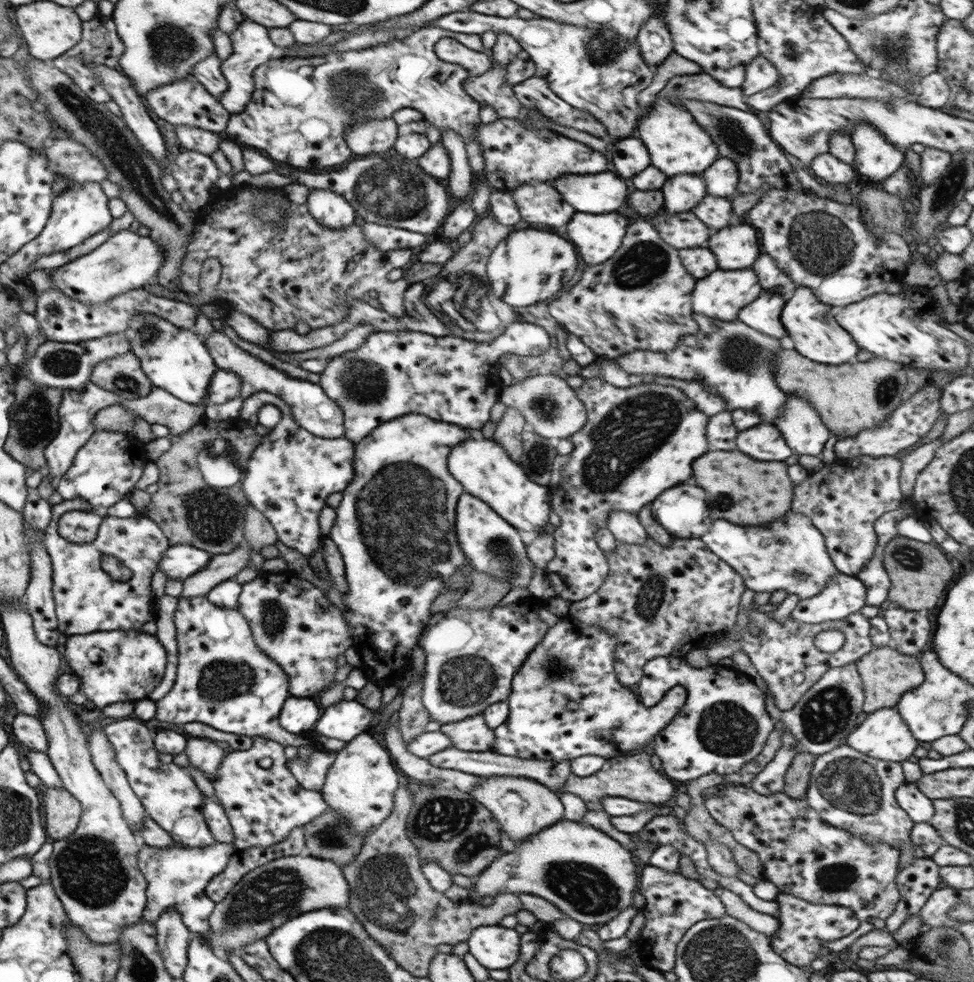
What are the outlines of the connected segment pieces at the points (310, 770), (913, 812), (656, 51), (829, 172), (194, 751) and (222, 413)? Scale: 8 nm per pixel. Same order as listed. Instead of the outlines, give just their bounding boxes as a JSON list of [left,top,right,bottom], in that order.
[[285,749,335,791],[894,782,933,823],[635,16,674,65],[809,152,855,185],[184,738,223,781],[203,329,343,441]]

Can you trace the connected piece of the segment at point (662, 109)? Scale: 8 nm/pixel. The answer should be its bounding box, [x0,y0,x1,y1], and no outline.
[637,72,749,176]

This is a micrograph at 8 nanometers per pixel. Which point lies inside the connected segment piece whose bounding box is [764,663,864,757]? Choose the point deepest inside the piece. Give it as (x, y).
(823, 717)

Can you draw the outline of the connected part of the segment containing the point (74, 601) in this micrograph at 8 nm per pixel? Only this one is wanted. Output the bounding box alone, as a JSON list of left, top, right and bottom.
[42,498,168,638]

